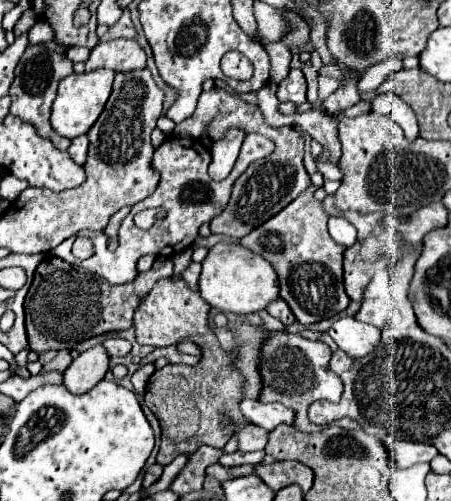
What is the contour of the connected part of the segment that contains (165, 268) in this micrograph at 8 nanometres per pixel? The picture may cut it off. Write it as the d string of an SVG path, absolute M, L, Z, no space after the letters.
M56 256L42 260L24 298L30 348L36 354L44 354L48 350L72 348L80 338L86 336L128 330L132 326L134 308L138 306L140 298L146 296L160 278L172 276L172 266L172 258L156 258L154 266L148 272L138 274L134 282L124 286L112 286L106 284L106 280L102 280L98 274L76 268Z

